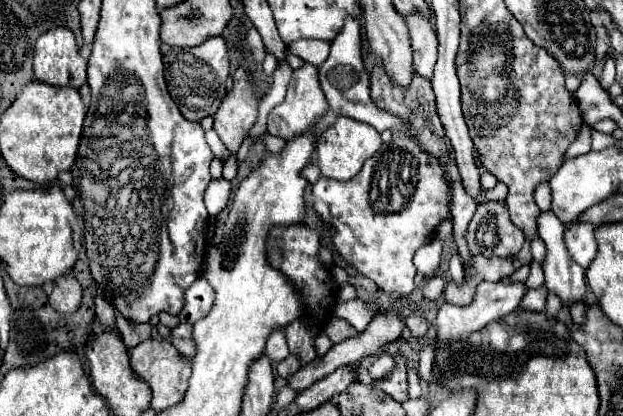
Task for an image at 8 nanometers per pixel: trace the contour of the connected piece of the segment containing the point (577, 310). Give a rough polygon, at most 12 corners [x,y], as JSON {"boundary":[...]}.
{"boundary":[[578,302],[569,307],[572,321],[585,322],[586,306]]}

